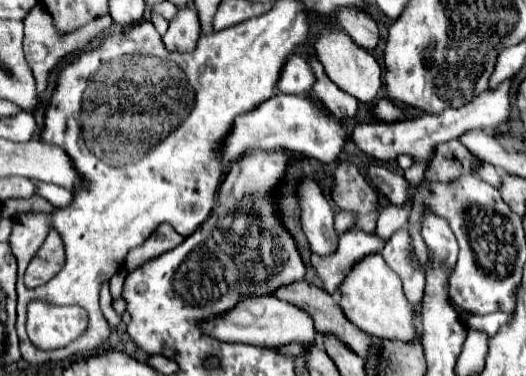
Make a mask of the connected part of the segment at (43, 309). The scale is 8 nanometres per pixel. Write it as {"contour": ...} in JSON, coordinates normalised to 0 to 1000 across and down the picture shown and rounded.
{"contour":[[[63,801],[51,827],[51,886],[74,928],[124,923],[165,870],[165,832],[154,816],[105,816]]]}

